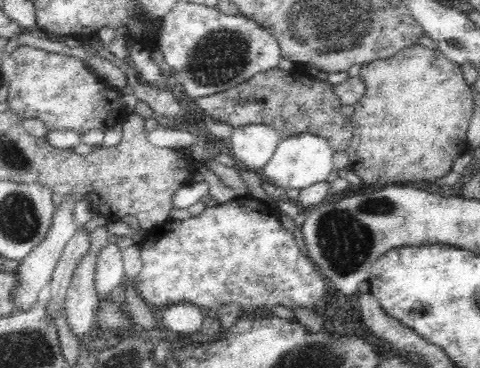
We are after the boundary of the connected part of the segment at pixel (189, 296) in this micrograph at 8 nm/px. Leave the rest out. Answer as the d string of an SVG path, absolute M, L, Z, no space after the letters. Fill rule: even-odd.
M251 196L239 197L238 200L206 207L197 217L185 215L182 222L167 221L165 225L151 229L139 244L142 268L133 280L139 297L154 309L169 304L193 303L214 316L221 305L235 303L243 311L240 317L249 319L271 315L274 305L285 305L289 309L319 309L327 281L313 267L313 262L303 255L293 235L283 229L279 217L269 213L273 208Z

